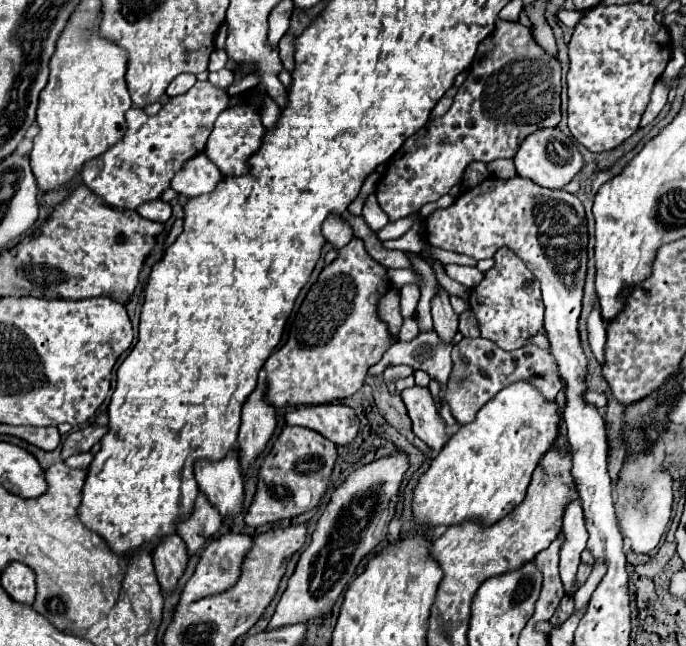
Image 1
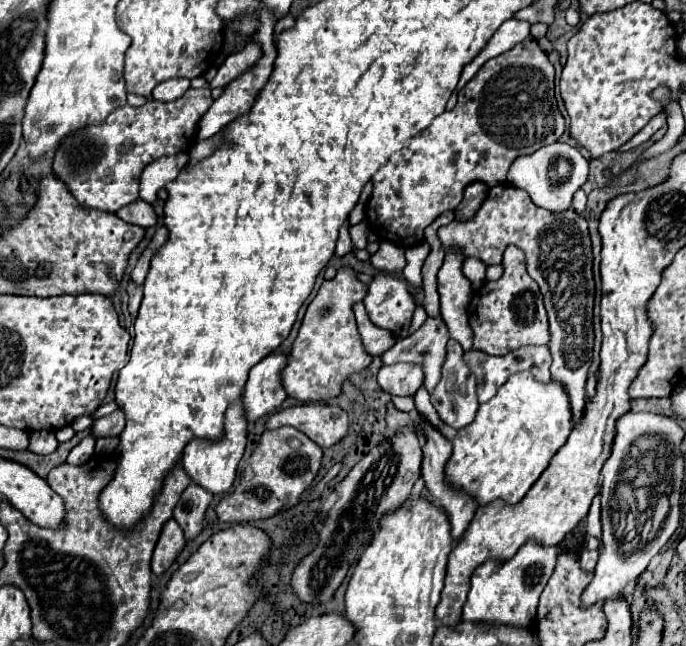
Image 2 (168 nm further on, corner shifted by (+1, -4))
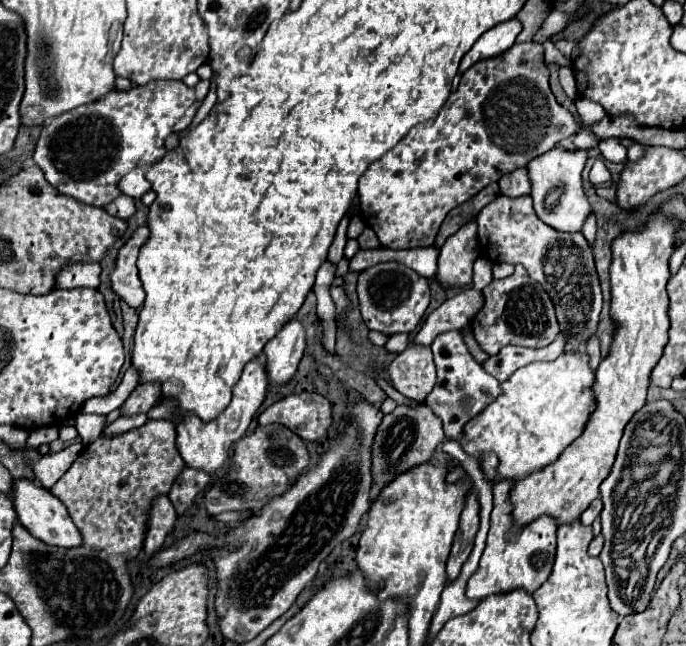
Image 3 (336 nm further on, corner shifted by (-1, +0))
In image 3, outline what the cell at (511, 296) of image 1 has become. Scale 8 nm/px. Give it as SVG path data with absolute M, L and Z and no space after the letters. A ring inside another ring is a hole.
M515 265L515 273L505 279L493 279L483 289L483 297L485 305L471 321L471 329L487 355L495 355L505 345L545 347L557 337L559 325L555 319L553 303L543 287L527 275L523 265Z

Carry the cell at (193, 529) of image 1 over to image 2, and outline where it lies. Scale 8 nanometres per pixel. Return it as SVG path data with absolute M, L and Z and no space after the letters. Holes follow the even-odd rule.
M189 485L181 493L181 499L173 509L173 519L181 525L185 539L193 539L199 535L201 523L207 507L211 505L211 499L213 495L199 485Z

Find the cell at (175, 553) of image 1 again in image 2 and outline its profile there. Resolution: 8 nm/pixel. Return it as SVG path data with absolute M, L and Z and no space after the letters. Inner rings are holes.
M169 519L159 535L157 545L155 545L153 559L151 559L151 571L155 575L161 575L175 561L175 557L181 553L183 547L185 547L183 531L175 519Z

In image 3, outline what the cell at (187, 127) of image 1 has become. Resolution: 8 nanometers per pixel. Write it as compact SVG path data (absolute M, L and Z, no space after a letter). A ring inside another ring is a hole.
M155 81L147 85L135 85L129 91L111 91L97 103L87 103L69 111L67 115L55 117L49 125L43 127L37 141L33 161L43 169L45 179L57 187L63 195L75 197L87 205L105 207L121 193L119 181L135 167L157 163L163 157L163 141L173 133L173 125L185 115L185 111L195 103L195 91L183 81Z

